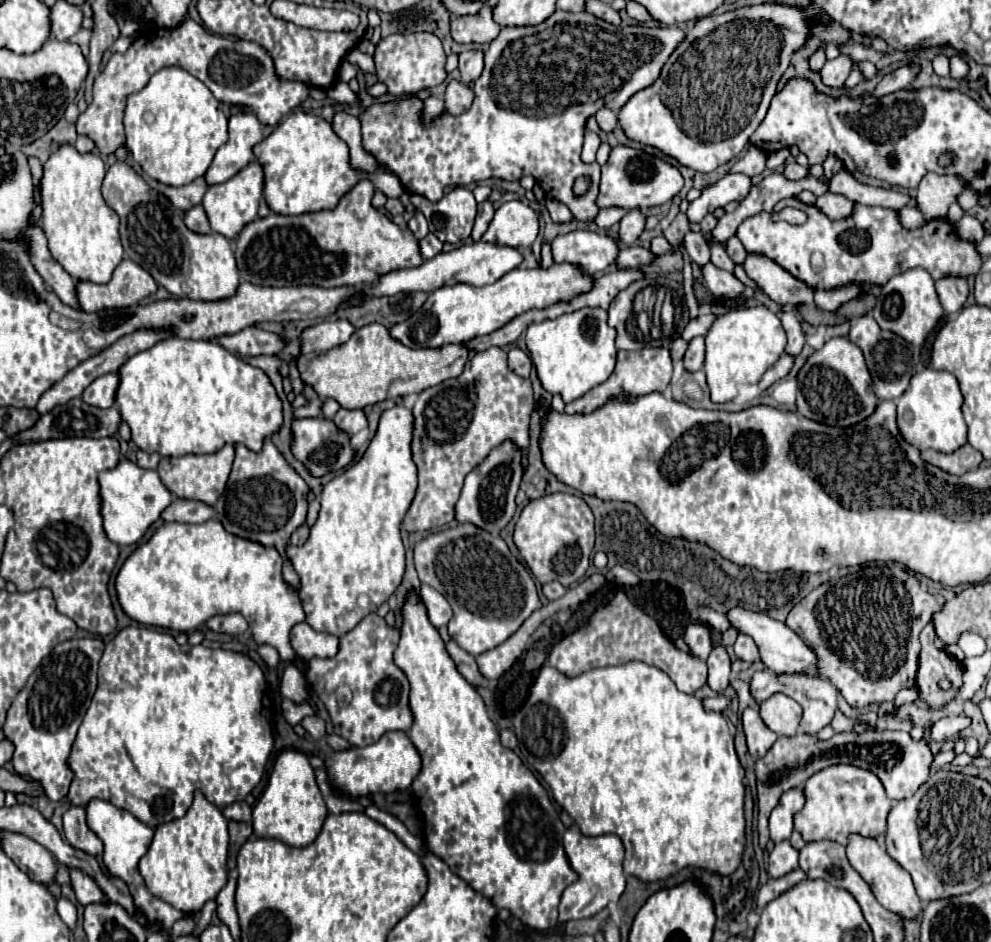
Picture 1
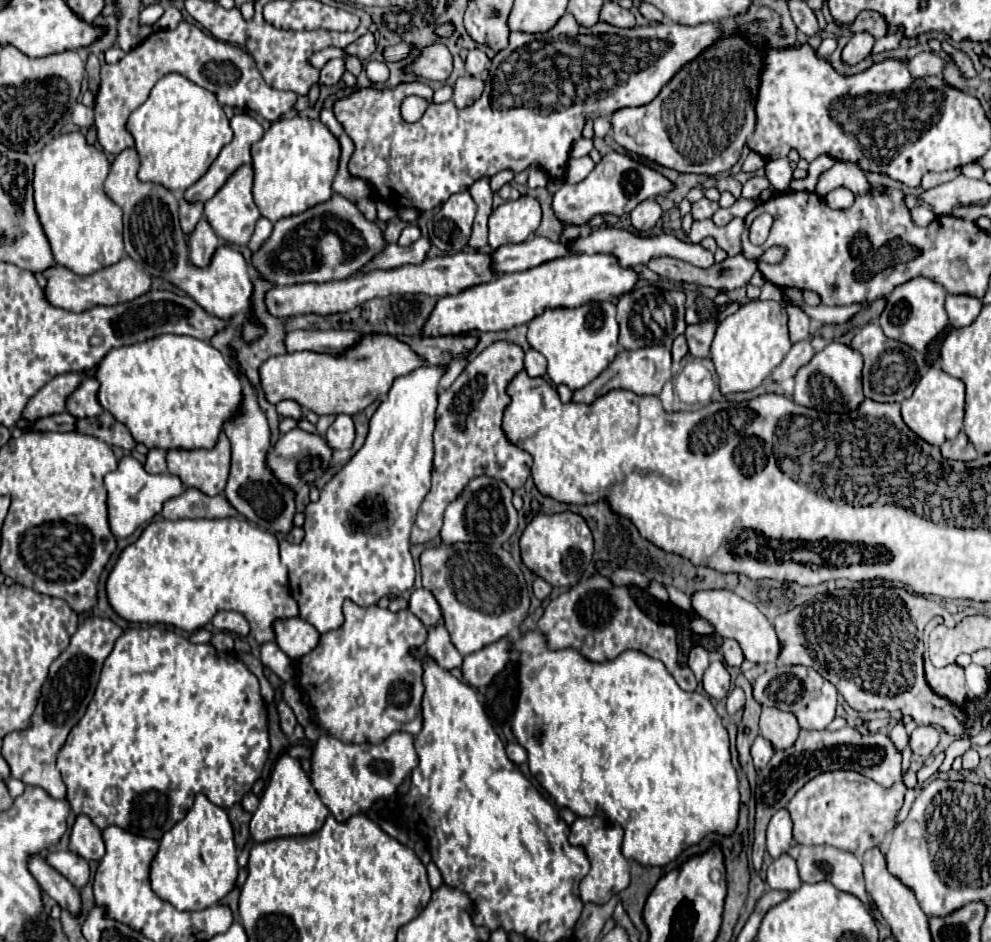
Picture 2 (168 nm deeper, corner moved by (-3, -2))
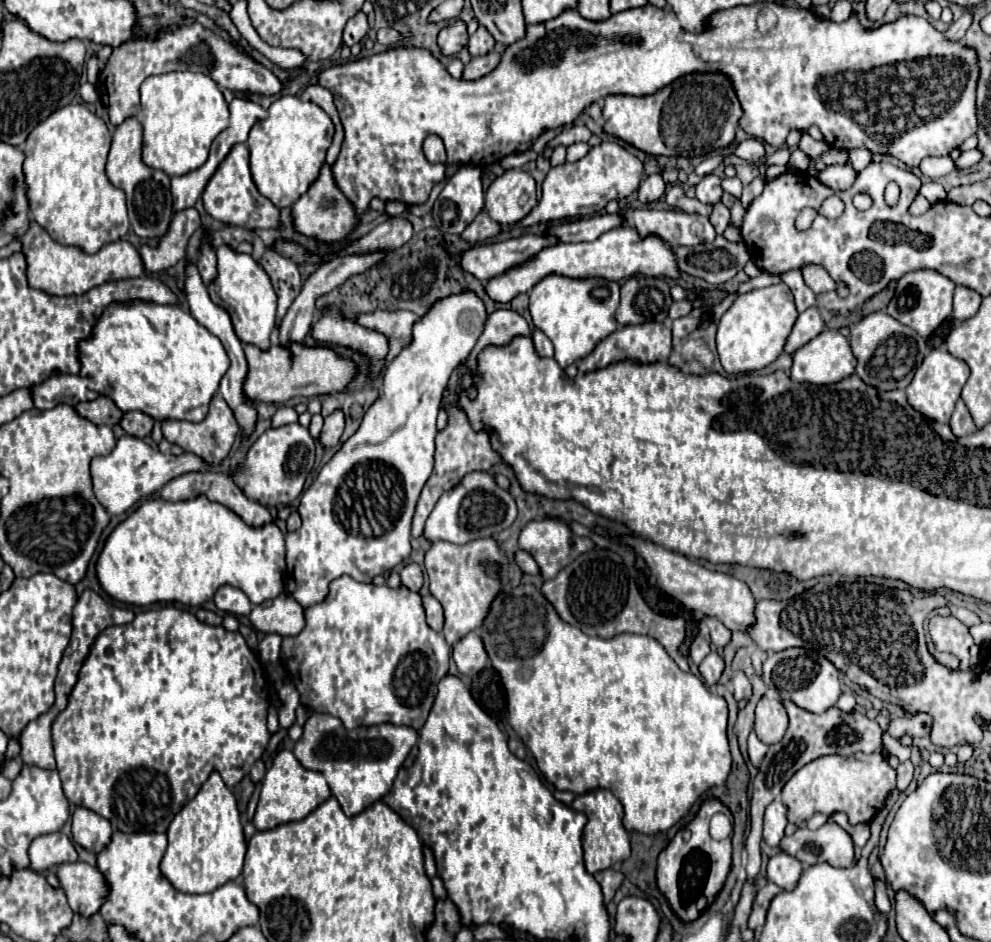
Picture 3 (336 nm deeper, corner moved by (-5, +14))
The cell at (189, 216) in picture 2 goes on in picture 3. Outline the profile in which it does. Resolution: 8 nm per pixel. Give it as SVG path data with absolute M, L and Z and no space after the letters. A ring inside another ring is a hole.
M186 208L176 212L168 234L160 240L158 248L142 246L140 256L148 272L162 272L174 266L186 254L188 240L200 228L200 214L196 208Z

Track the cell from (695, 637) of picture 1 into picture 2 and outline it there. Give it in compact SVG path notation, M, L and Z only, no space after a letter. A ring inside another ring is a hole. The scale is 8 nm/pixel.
M702 646L692 648L692 650L690 650L690 656L688 656L688 666L690 666L690 670L694 672L696 680L700 682L704 670L708 668L708 652L706 652Z

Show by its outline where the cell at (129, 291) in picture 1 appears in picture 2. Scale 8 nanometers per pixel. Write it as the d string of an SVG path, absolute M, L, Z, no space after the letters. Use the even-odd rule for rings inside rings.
M124 256L116 264L106 266L88 276L78 276L64 266L50 266L42 272L42 276L46 278L46 288L44 288L46 300L52 306L64 308L70 312L84 312L84 310L94 308L96 304L114 306L114 304L120 304L120 300L132 300L150 290L150 276L144 274L130 256Z

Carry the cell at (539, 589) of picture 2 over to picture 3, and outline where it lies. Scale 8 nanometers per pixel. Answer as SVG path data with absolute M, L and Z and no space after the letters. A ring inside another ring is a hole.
M524 550L516 552L516 562L518 562L518 566L522 568L522 572L526 572L526 574L532 574L532 576L540 574L540 568L538 568L536 560L534 560L528 552L524 552Z

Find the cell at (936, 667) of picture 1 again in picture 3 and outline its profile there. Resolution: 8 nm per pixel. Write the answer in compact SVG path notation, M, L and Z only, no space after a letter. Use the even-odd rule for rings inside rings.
M928 644L928 648L930 648L930 654L940 662L940 664L944 664L946 668L952 668L952 670L956 670L958 668L958 660L956 660L956 656L952 656L952 654L940 654L932 644Z

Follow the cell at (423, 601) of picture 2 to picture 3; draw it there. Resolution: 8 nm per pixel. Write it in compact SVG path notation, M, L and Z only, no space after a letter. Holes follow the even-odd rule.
M408 564L402 572L400 572L400 578L404 582L404 586L412 592L420 592L420 588L424 586L424 576L422 576L422 570L418 564Z

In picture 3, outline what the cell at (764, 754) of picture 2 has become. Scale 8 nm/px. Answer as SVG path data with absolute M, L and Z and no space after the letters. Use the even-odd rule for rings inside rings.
M750 732L750 736L748 736L748 756L750 756L750 760L752 760L754 766L758 766L762 762L766 750L768 750L768 746L758 740L756 732Z

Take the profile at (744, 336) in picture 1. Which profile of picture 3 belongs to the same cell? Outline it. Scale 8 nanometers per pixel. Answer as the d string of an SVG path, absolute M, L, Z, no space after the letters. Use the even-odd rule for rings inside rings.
M782 282L738 296L718 320L716 344L724 370L728 374L738 374L766 368L784 350L786 338L790 336L796 318L798 312L794 306L794 296L790 288Z

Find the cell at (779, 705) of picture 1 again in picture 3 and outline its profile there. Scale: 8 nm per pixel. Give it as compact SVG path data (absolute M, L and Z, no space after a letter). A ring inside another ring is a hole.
M762 696L756 706L756 722L754 732L764 744L776 744L782 740L788 728L788 714L786 708L778 698Z

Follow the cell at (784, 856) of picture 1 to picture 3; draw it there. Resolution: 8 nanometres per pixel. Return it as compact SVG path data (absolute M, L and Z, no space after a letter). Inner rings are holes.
M778 852L768 862L768 880L778 884L782 890L792 890L802 874L802 864L788 856L786 852Z

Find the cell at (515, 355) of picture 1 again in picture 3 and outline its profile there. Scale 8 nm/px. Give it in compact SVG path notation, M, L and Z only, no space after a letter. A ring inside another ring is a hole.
M540 330L532 332L532 340L534 340L534 346L536 346L536 354L538 356L552 356L554 354L552 342L548 340L548 336L544 336L544 332L540 332Z

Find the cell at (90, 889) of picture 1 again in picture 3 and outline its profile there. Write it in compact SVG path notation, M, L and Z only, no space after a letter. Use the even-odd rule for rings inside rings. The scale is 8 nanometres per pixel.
M62 832L38 836L30 844L30 868L32 870L40 872L46 868L54 868L62 862L76 862L76 860L78 860L78 852L72 840L64 836Z

